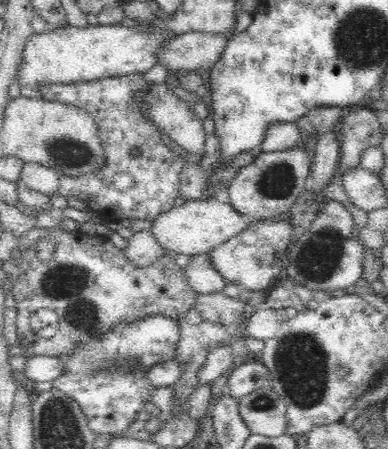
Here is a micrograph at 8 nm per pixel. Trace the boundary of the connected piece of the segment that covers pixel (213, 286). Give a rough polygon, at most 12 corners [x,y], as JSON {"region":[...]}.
{"region":[[208,253],[193,256],[182,271],[198,295],[227,291]]}

